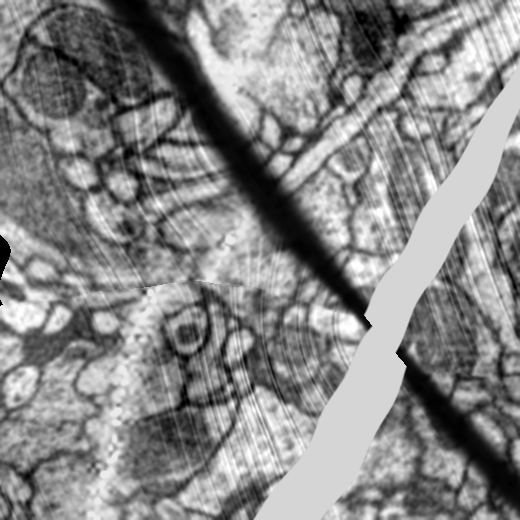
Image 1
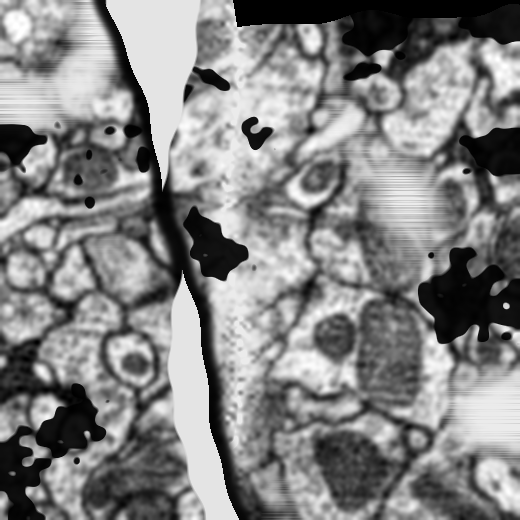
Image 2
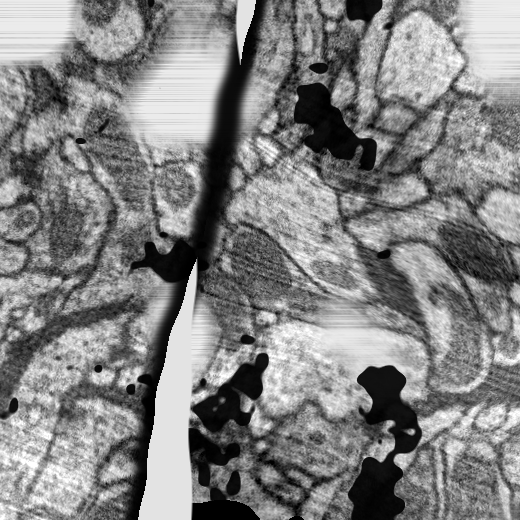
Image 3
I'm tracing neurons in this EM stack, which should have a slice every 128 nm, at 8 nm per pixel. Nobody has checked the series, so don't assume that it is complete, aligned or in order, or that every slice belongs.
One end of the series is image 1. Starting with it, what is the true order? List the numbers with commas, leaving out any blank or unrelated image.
1, 2, 3

